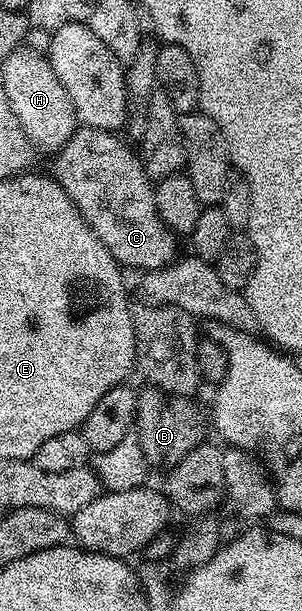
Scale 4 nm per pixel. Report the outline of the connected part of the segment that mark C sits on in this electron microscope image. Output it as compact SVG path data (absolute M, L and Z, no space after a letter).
M81 125L72 133L66 145L55 151L53 158L56 159L52 162L52 170L50 169L51 177L64 189L66 196L70 196L94 236L98 236L98 240L106 244L110 256L114 256L121 267L133 266L134 269L140 270L139 272L147 272L162 269L177 260L178 238L158 216L158 208L154 202L153 179L145 172L139 153L119 133Z

